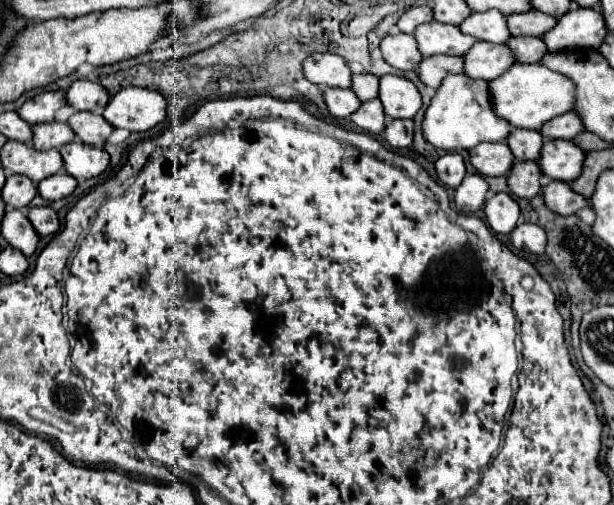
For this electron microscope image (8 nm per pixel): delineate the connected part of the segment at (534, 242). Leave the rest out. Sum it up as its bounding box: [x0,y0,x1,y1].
[509,223,545,255]

